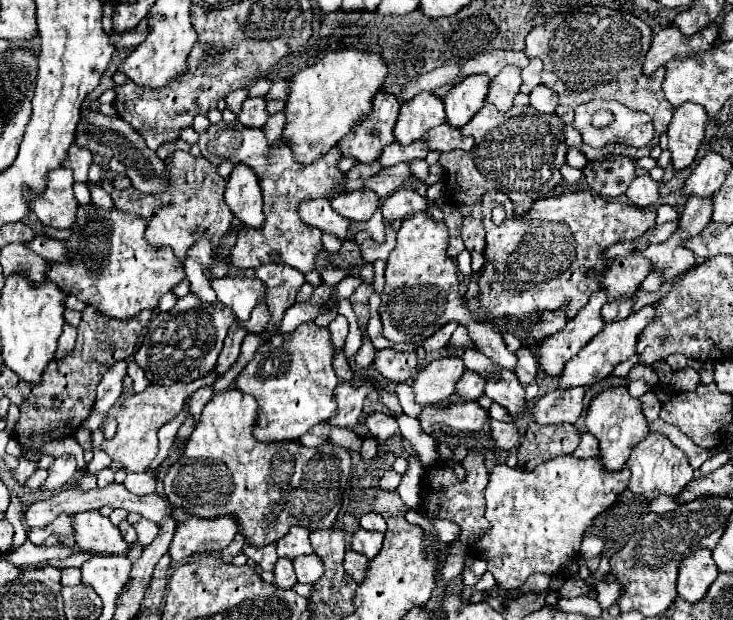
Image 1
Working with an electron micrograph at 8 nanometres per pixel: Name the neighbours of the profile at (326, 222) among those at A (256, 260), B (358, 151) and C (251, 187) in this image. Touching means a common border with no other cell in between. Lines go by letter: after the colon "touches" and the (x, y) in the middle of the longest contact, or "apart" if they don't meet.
A: touches (301, 217)
B: apart
C: apart

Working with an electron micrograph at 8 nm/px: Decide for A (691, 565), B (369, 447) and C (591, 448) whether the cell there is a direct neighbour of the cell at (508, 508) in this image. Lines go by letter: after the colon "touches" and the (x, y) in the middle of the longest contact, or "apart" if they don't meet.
A: apart
B: apart
C: touches (584, 458)

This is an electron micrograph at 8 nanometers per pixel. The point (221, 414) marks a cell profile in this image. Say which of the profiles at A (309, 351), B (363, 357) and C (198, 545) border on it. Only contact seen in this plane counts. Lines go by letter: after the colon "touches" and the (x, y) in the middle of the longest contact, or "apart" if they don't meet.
A: touches (256, 419)
B: apart
C: touches (219, 516)

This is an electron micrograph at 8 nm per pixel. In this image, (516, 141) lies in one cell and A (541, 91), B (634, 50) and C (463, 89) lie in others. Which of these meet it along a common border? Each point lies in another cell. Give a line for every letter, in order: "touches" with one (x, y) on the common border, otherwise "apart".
A: touches (539, 110)
B: touches (564, 128)
C: touches (474, 115)

